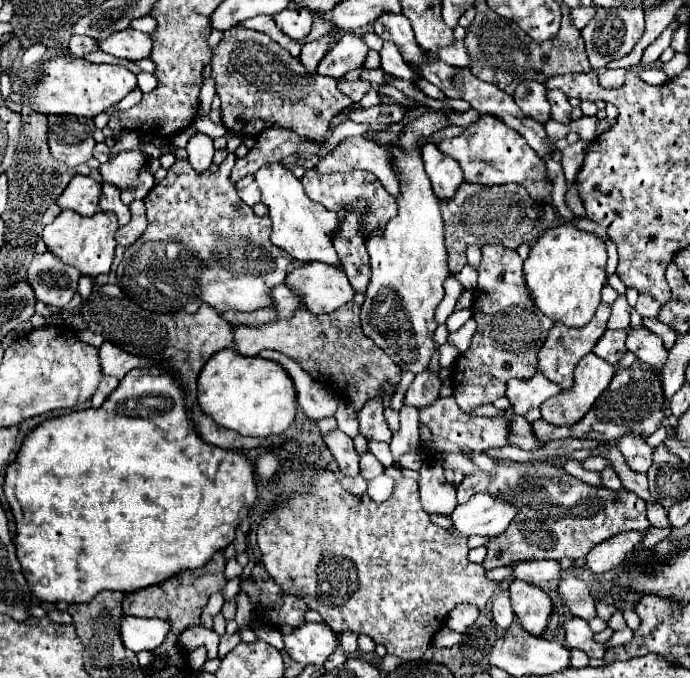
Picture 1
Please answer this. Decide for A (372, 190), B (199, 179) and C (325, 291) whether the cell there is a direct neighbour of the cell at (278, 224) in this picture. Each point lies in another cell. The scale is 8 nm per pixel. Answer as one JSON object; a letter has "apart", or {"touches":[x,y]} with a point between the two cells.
{"A":{"touches":[323,206]},"B":{"touches":[270,235]},"C":{"touches":[324,262]}}

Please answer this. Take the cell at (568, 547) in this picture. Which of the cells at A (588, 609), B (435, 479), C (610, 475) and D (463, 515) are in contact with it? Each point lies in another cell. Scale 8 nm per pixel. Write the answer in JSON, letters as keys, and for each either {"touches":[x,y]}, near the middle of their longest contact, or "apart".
{"A":"apart","B":{"touches":[456,496]},"C":{"touches":[611,489]},"D":{"touches":[496,497]}}

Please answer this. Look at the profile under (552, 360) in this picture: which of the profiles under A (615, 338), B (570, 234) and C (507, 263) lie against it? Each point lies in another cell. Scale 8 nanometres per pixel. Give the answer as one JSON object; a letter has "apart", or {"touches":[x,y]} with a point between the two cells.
{"A":{"touches":[598,340]},"B":{"touches":[579,326]},"C":{"touches":[541,346]}}

